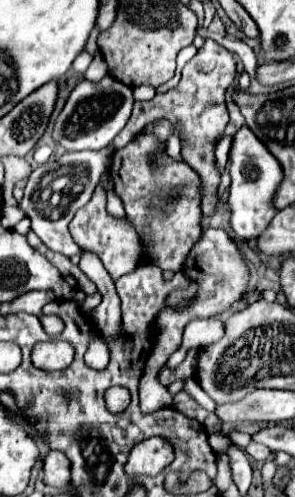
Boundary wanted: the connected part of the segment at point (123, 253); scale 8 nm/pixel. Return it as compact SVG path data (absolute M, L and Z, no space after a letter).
M99 185L91 197L91 201L81 207L71 225L69 225L69 231L75 239L75 243L81 247L81 249L89 249L89 251L95 251L99 259L103 261L103 267L107 269L107 273L113 277L113 279L119 279L121 275L125 273L131 273L141 261L143 261L143 253L141 253L141 243L139 243L139 237L137 237L137 231L133 229L133 225L127 221L127 219L115 219L111 217L107 211L105 211L105 191L103 187Z

